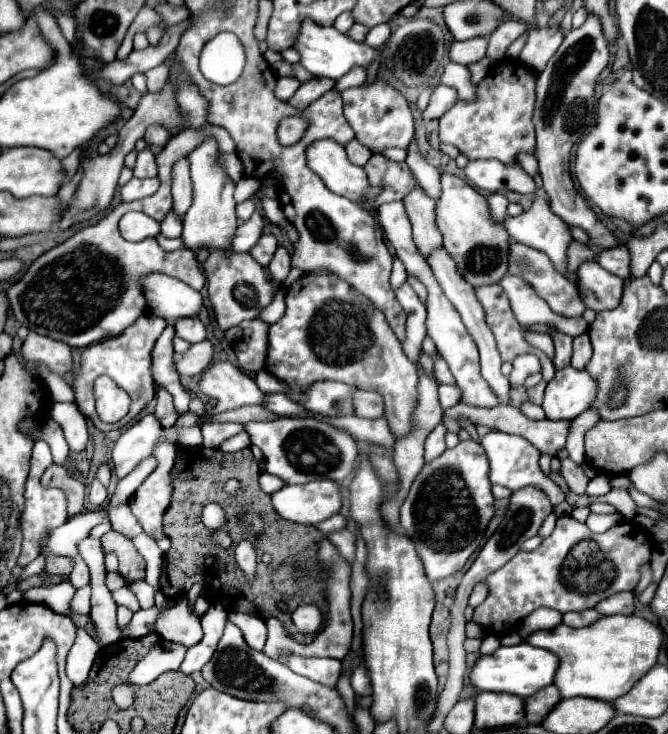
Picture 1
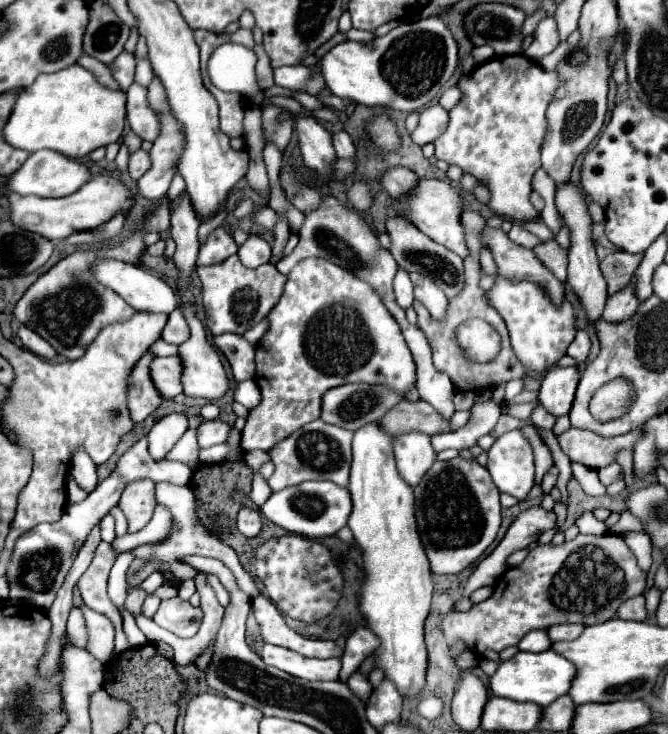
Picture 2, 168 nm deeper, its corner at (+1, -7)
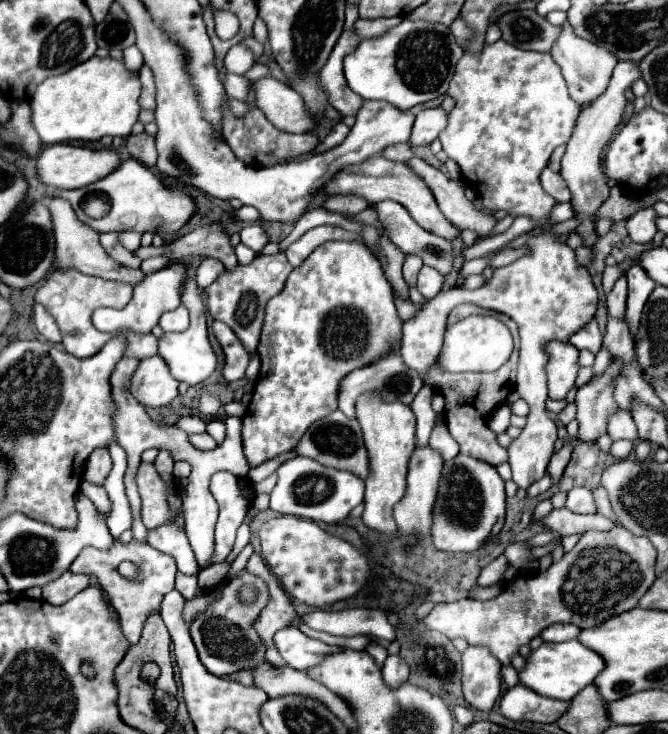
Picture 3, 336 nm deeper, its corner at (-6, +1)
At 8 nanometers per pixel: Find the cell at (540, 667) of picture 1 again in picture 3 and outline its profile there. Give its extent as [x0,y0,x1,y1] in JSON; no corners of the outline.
[519,640,605,700]

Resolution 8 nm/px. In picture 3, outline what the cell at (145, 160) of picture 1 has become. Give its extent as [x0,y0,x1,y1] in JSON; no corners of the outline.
[125,134,157,168]

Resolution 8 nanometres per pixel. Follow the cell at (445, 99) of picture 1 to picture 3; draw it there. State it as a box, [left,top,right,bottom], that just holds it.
[409,108,447,146]

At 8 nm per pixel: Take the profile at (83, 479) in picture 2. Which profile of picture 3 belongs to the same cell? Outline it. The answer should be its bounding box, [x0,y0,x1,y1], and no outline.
[81,482,111,518]

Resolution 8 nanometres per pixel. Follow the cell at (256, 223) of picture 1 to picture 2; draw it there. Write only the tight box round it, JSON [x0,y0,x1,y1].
[196,228,238,266]

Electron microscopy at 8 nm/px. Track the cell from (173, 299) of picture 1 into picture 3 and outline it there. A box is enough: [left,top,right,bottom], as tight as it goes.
[49,196,143,284]

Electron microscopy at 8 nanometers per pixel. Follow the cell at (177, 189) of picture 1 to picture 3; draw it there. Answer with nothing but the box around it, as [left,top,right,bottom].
[159,278,217,386]

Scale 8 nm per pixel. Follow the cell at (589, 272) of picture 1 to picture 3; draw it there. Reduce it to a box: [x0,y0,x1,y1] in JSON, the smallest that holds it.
[561,60,641,248]

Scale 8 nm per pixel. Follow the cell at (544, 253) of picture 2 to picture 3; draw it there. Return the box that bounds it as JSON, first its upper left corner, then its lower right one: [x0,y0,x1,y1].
[489,248,525,268]

